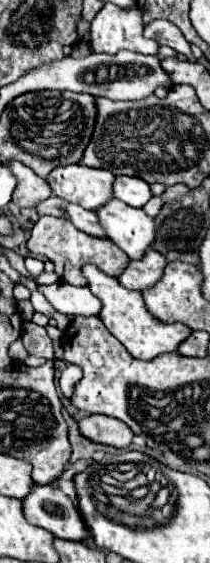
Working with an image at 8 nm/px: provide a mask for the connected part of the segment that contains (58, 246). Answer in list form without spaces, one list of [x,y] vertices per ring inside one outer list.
[[[39,217],[39,221],[35,223],[31,237],[27,239],[27,247],[31,253],[35,255],[45,255],[47,259],[51,259],[55,263],[55,273],[61,277],[61,281],[71,283],[71,285],[87,285],[87,281],[81,275],[81,265],[85,263],[93,263],[97,265],[103,273],[111,273],[113,277],[119,275],[127,263],[129,257],[107,237],[91,237],[79,229],[75,229],[75,225],[71,225],[71,221],[61,219],[61,217]]]

